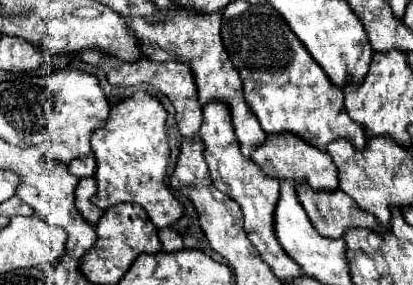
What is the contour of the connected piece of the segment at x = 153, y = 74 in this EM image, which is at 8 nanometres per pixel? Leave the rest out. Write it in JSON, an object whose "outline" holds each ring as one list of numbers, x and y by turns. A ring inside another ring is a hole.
{"outline":[[84,50,78,56,84,62,102,68,112,86,128,88,128,86,150,84,150,86,158,88,160,92,164,92,176,108,176,122,178,122,178,130,180,130,182,138,194,140,194,136,196,136,196,132,200,130,200,124,202,124,202,104,196,98,196,82,194,82,194,74,192,74,190,66,186,66,184,62,178,62,178,60,172,60,172,62,138,60,136,64,130,64,130,62,120,62,118,58,112,58,110,54,104,54,104,52,98,52,98,50]]}

